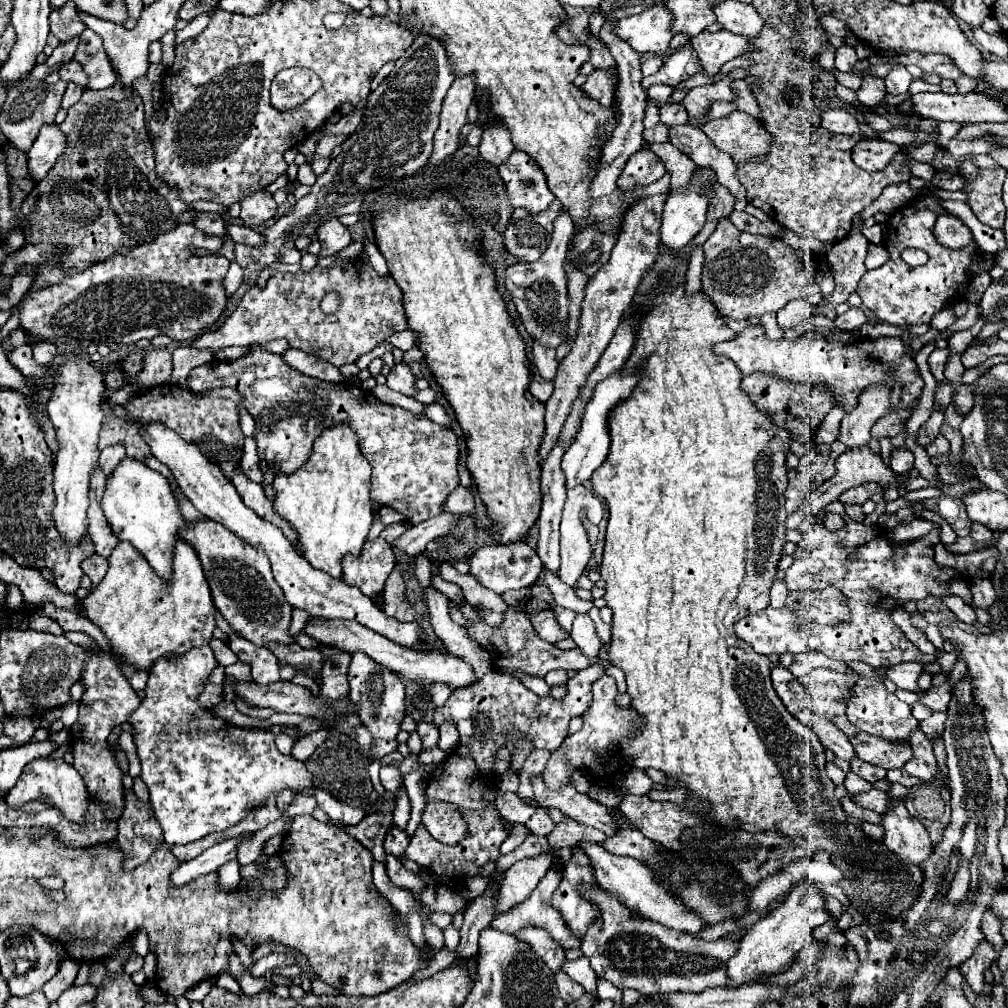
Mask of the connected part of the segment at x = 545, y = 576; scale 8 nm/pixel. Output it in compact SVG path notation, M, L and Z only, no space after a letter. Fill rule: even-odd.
M542 566L542 572L540 572L538 580L542 580L542 582L548 586L548 590L552 592L556 604L562 606L562 608L574 610L576 614L586 614L586 612L594 606L592 600L582 600L582 598L578 598L576 592L574 592L574 588L568 588L568 584L564 584L554 572L544 570L544 566Z

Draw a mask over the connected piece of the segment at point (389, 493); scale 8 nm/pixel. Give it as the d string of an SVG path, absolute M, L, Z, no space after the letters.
M254 346L248 350L246 356L231 362L219 362L219 368L210 368L206 365L198 366L190 372L186 384L194 392L204 392L212 388L222 388L222 386L234 386L242 398L246 410L252 414L256 420L256 436L254 440L258 442L258 452L262 458L266 458L270 464L274 462L274 472L294 472L300 468L308 456L314 438L328 428L328 424L338 424L338 422L348 422L352 424L352 430L358 434L360 440L360 450L364 458L372 466L372 488L370 496L378 500L384 506L390 506L398 510L406 522L410 524L420 524L436 514L442 512L442 506L446 498L452 494L452 490L458 488L460 476L458 476L458 438L452 430L434 424L426 416L414 416L412 412L384 404L380 402L372 392L362 390L354 384L336 384L336 382L324 382L318 378L304 376L296 368L288 366L280 354L272 354L264 350L262 346Z

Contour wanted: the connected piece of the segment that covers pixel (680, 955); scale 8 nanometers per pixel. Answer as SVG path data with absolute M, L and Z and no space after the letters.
M586 888L584 896L600 904L602 916L592 924L584 936L580 950L590 960L592 970L610 980L616 988L634 988L642 994L670 994L670 992L704 992L708 988L728 986L726 962L738 952L740 940L718 938L714 942L696 938L692 934L664 928L640 914L624 908L614 896L602 888Z

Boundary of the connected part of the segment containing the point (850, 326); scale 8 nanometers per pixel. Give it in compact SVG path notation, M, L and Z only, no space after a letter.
M850 308L848 312L840 314L834 324L836 324L838 328L844 328L844 330L858 330L858 328L860 328L862 324L866 324L866 322L868 322L868 316L864 314L862 308Z

